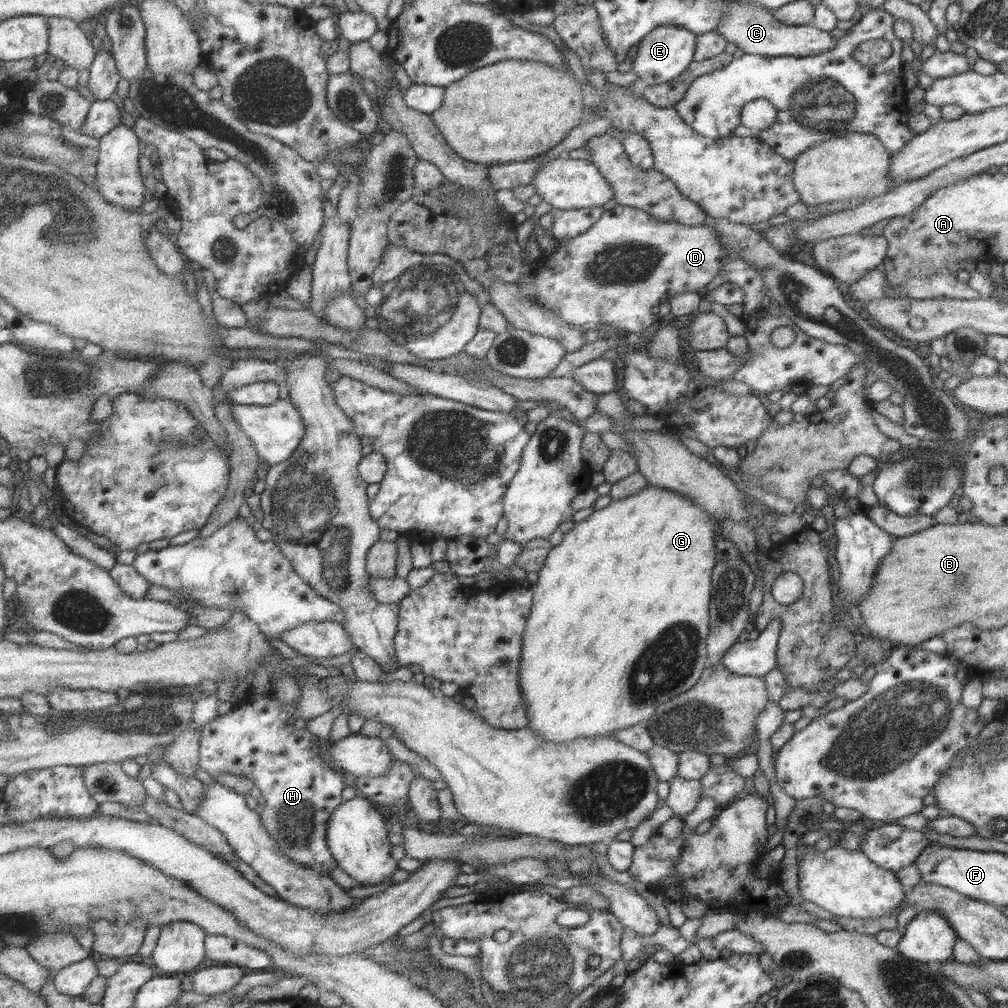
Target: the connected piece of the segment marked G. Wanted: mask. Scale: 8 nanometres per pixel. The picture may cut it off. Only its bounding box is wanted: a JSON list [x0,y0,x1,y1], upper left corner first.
[518,484,718,743]

